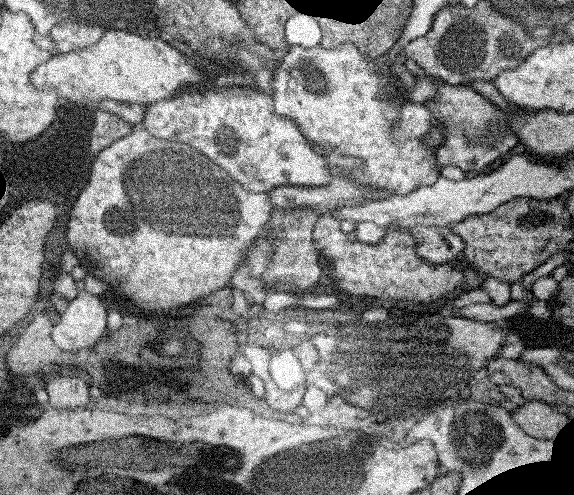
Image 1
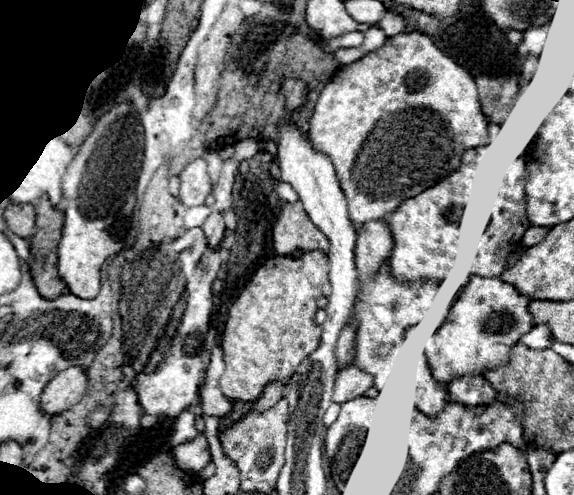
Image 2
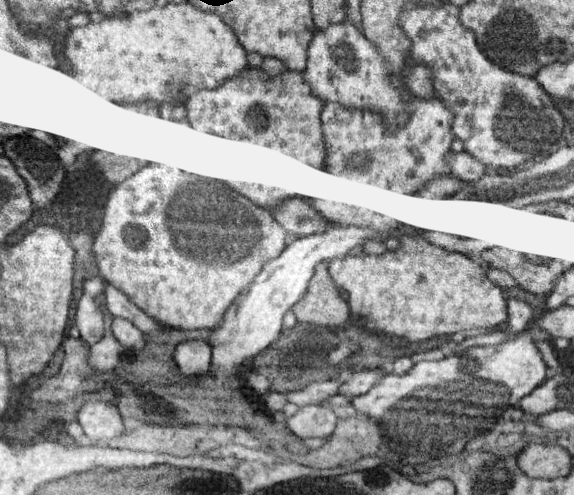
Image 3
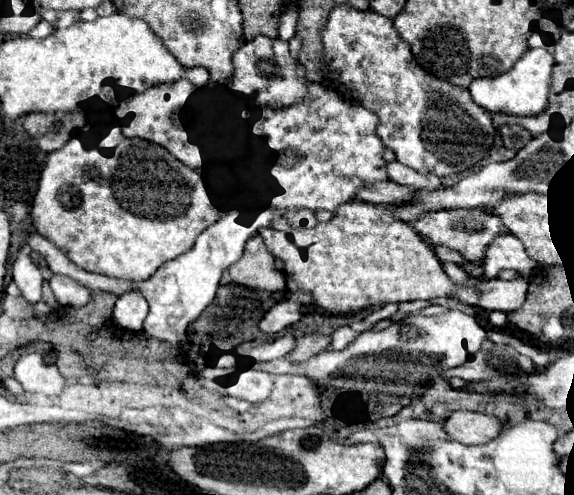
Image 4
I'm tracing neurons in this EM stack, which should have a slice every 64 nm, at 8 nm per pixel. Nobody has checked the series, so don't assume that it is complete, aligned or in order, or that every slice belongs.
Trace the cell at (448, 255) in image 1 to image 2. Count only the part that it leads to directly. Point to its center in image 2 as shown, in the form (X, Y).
(271, 394)

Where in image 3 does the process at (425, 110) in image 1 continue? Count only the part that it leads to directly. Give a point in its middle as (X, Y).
(362, 166)

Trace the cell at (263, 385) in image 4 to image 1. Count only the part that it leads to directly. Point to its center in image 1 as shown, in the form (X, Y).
(284, 402)

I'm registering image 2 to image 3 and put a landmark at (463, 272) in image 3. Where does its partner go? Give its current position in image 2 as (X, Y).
(276, 375)

